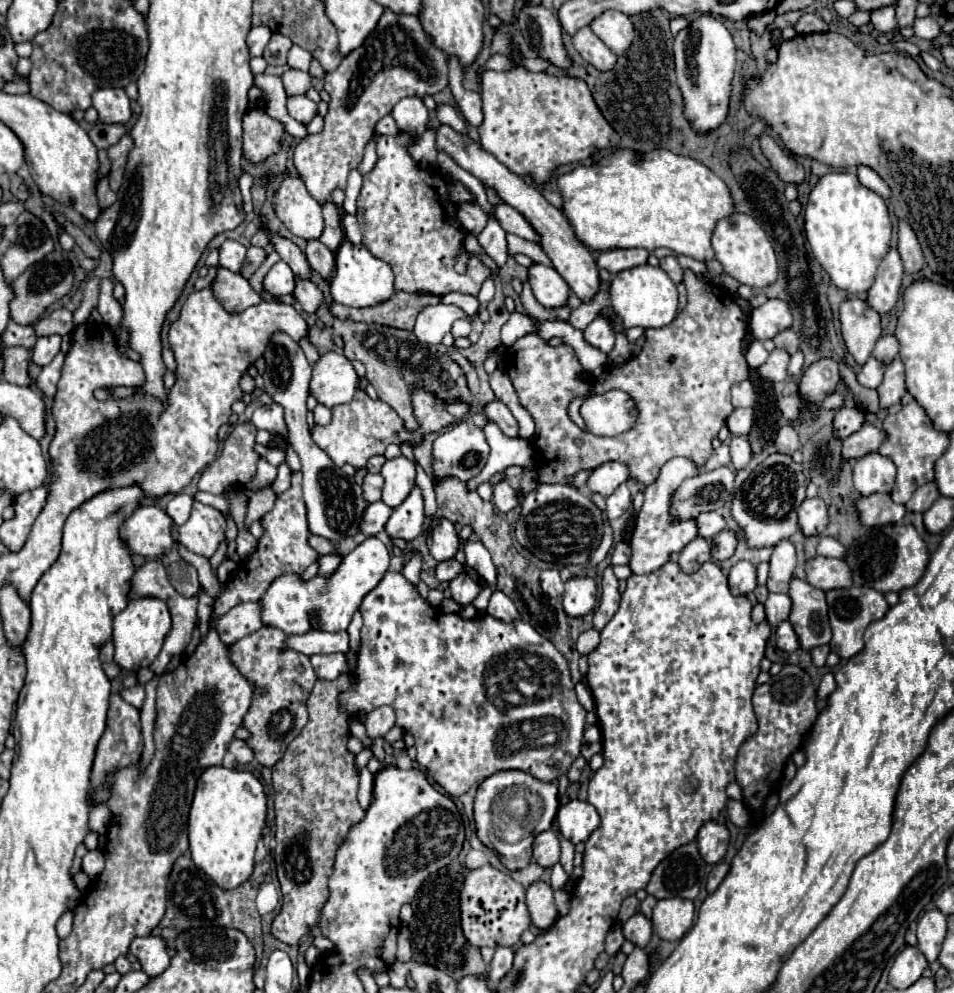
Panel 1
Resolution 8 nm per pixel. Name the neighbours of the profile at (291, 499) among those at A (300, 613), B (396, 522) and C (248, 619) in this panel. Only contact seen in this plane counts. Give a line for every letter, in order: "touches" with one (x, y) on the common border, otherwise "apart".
A: touches (276, 578)
B: apart
C: touches (233, 607)

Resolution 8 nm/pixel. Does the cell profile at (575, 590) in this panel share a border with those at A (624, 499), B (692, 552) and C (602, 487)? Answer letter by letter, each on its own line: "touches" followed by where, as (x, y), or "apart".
A: apart
B: apart
C: apart

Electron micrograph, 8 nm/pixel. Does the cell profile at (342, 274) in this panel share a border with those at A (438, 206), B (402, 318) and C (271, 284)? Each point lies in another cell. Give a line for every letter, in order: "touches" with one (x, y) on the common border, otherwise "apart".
A: touches (384, 261)
B: touches (365, 306)
C: apart

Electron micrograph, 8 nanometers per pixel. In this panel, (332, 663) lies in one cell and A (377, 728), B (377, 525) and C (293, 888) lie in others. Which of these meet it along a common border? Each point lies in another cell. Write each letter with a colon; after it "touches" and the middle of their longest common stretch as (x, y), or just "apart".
A: apart
B: apart
C: touches (333, 679)

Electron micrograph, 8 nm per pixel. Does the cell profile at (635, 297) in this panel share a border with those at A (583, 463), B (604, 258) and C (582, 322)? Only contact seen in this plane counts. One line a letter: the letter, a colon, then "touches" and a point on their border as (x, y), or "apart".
A: touches (665, 325)
B: touches (629, 267)
C: touches (610, 294)

